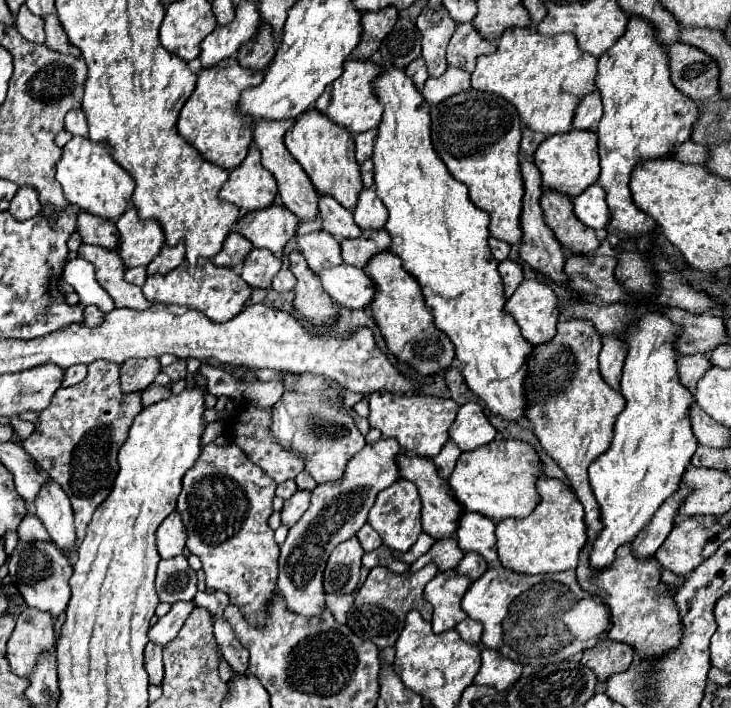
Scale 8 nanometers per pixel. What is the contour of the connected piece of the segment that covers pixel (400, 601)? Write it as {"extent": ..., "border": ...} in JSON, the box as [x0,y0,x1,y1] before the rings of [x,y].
{"extent":[347,563,437,649],"border":[[[429,563],[425,569],[417,571],[417,573],[393,573],[387,567],[375,567],[371,569],[369,577],[365,579],[363,587],[357,591],[355,603],[347,615],[347,625],[349,629],[361,637],[367,639],[371,643],[375,643],[379,649],[383,647],[393,647],[395,641],[399,639],[403,625],[405,625],[405,615],[411,609],[421,609],[423,605],[423,589],[425,585],[437,575],[437,567],[435,563]]]}

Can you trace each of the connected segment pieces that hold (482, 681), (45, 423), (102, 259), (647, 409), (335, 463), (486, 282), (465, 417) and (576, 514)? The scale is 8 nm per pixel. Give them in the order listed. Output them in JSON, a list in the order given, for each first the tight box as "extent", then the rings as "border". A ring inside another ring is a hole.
[{"extent":[475,647,523,691],"border":[[[487,647],[481,651],[481,669],[475,675],[475,685],[493,687],[495,691],[507,691],[519,677],[523,667],[519,663],[513,663],[511,659],[505,659],[499,651],[489,651]]]},{"extent":[23,361,141,539],"border":[[[97,361],[89,365],[89,373],[81,383],[55,391],[49,407],[39,411],[35,431],[23,441],[23,449],[33,455],[39,467],[45,469],[71,499],[79,539],[85,537],[93,511],[111,493],[119,471],[117,451],[125,443],[129,427],[141,409],[139,391],[121,391],[119,365]]]},{"extent":[77,245,153,311],"border":[[[81,245],[77,253],[79,253],[79,257],[83,257],[95,265],[95,279],[115,301],[115,307],[143,311],[153,305],[151,301],[145,299],[145,295],[141,293],[141,287],[131,285],[123,279],[125,265],[117,251],[105,251],[103,247]]]},{"extent":[589,311,697,567],"border":[[[651,311],[639,315],[633,327],[621,333],[621,339],[627,347],[621,393],[627,405],[615,421],[615,437],[609,451],[597,457],[589,467],[589,481],[603,519],[603,531],[599,533],[591,551],[591,567],[607,567],[613,563],[617,547],[633,539],[633,553],[639,559],[649,559],[655,555],[673,529],[673,519],[679,511],[679,505],[691,493],[689,487],[681,483],[681,477],[697,449],[697,439],[689,419],[693,395],[681,385],[677,375],[679,331],[681,327],[675,325],[667,315]]]},{"extent":[271,373,365,483],"border":[[[283,373],[285,391],[281,399],[273,405],[273,423],[271,433],[275,441],[279,443],[279,431],[289,431],[289,421],[295,427],[295,435],[291,441],[291,451],[305,457],[305,471],[317,481],[327,483],[335,481],[343,475],[343,469],[347,461],[361,451],[365,445],[365,437],[359,433],[353,417],[343,409],[337,407],[337,403],[343,403],[343,391],[333,389],[325,377],[321,375],[293,375]],[[287,423],[287,425],[285,425]]]},{"extent":[373,67,533,421],"border":[[[387,67],[373,85],[381,105],[385,107],[373,151],[375,193],[389,211],[385,231],[393,239],[393,253],[403,259],[405,271],[409,271],[421,285],[427,307],[433,311],[433,323],[437,329],[445,331],[455,345],[461,375],[465,377],[469,389],[487,403],[491,413],[517,421],[525,413],[523,367],[533,345],[523,339],[513,315],[505,311],[507,299],[503,295],[503,281],[497,271],[499,263],[491,259],[491,249],[487,245],[489,215],[471,203],[467,187],[451,177],[445,163],[435,153],[429,137],[429,103],[423,99],[417,87],[413,87],[413,81],[405,75],[405,71]]]},{"extent":[449,403,495,451],"border":[[[465,403],[459,409],[457,419],[449,427],[449,437],[461,447],[461,451],[473,451],[493,441],[495,435],[495,427],[489,423],[489,419],[477,403]]]},{"extent":[497,477,587,573],"border":[[[539,477],[537,491],[541,503],[525,519],[505,519],[497,523],[497,553],[499,563],[517,573],[549,573],[567,571],[577,567],[579,551],[587,543],[587,531],[583,523],[583,505],[575,493],[559,479]]]}]

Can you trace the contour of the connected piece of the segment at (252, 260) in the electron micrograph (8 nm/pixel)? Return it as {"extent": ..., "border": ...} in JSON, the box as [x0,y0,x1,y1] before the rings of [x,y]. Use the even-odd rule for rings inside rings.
{"extent":[239,249,281,289],"border":[[[251,249],[239,273],[251,287],[267,289],[271,287],[271,279],[279,271],[279,267],[281,259],[275,257],[269,249]]]}

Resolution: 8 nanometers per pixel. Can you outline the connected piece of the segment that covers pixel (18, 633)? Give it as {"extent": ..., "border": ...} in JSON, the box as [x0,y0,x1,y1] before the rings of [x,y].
{"extent":[7,609,55,677],"border":[[[25,609],[19,619],[17,627],[7,643],[7,661],[15,675],[27,677],[39,655],[51,651],[55,647],[55,619],[37,609]]]}

